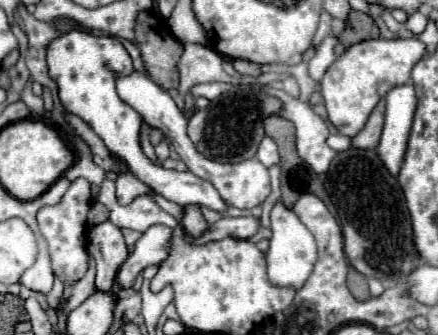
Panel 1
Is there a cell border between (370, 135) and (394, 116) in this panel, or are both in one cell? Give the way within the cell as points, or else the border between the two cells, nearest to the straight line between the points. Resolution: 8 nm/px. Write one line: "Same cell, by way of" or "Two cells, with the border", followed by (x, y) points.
Two cells, with the border (376, 149), (376, 147), (379, 145), (379, 140), (381, 139), (381, 134), (384, 128), (384, 115), (386, 110), (386, 100), (384, 99)

